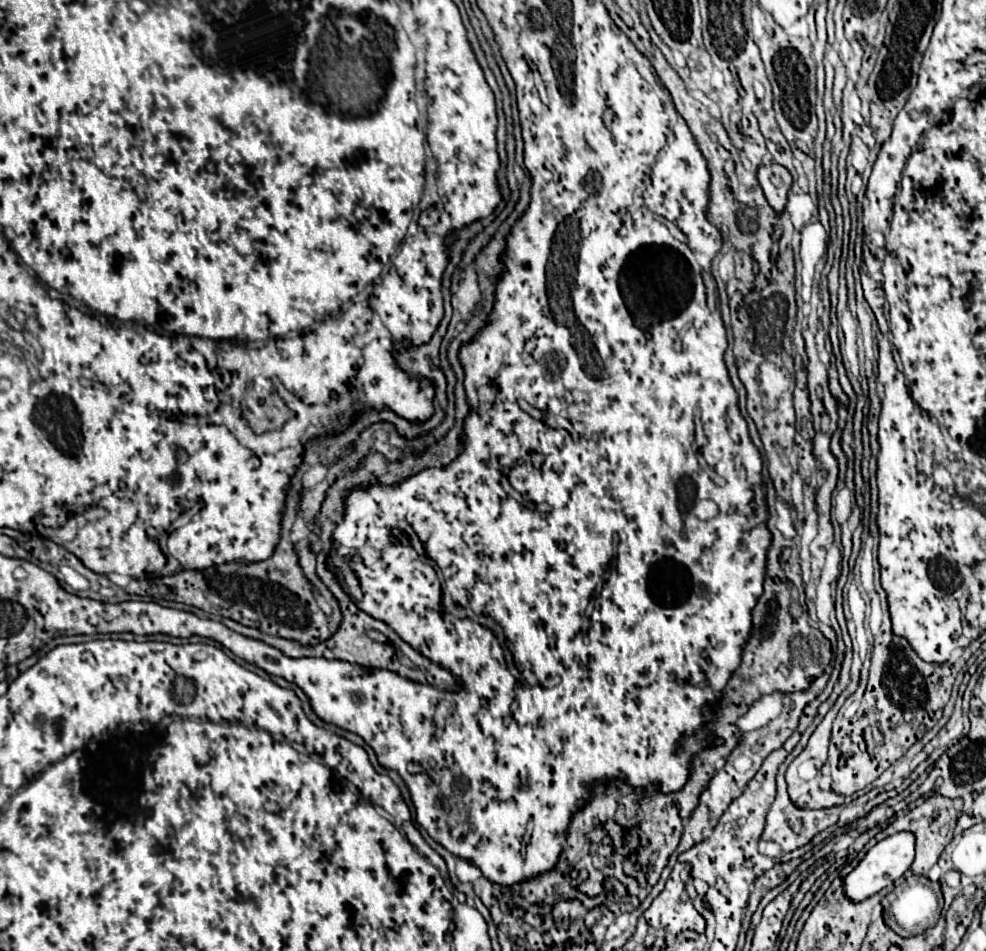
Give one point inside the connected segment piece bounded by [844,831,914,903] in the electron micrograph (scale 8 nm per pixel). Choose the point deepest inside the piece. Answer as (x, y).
(890, 858)

